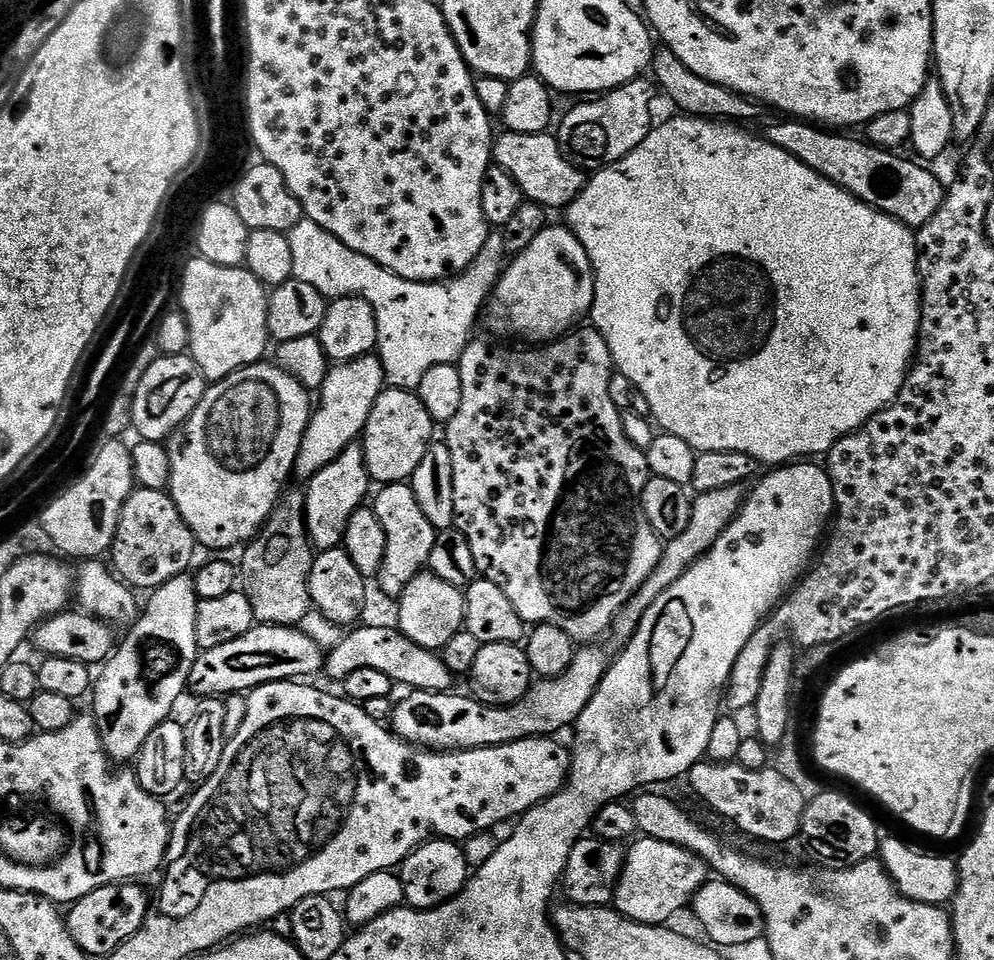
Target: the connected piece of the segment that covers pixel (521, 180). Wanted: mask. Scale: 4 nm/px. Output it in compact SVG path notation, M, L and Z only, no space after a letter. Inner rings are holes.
M505 131L494 140L495 167L506 170L522 190L525 201L541 204L546 210L560 208L566 210L582 194L586 183L585 169L569 160L560 141L548 132L538 134L518 134Z

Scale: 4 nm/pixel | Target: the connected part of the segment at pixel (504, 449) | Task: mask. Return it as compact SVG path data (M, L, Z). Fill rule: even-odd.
M577 327L543 346L516 346L507 348L496 340L469 340L466 350L460 356L458 367L462 378L462 406L458 414L450 418L443 429L443 443L450 450L452 481L454 482L454 514L457 528L470 542L474 553L476 571L483 579L494 582L510 598L514 610L518 610L525 625L549 624L558 626L573 642L596 642L604 631L611 629L618 615L634 598L634 594L647 582L658 566L664 553L660 536L650 526L640 505L642 490L648 477L648 458L641 449L634 447L626 438L620 421L622 413L610 402L610 382L614 375L612 355L606 346L606 338L595 327Z

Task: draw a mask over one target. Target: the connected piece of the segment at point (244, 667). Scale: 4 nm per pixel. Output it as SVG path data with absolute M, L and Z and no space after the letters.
M261 624L254 626L246 634L242 634L242 638L234 638L234 642L226 642L226 646L214 646L214 650L203 650L197 655L194 666L190 670L190 678L188 679L187 691L193 692L196 698L228 698L231 692L241 692L241 694L247 694L252 689L257 688L260 684L269 684L275 680L296 680L297 678L312 678L316 671L323 669L326 664L326 652L325 649L318 647L314 642L310 642L310 638L306 638L306 634L300 632L299 627L293 626L290 628L283 628L277 624Z

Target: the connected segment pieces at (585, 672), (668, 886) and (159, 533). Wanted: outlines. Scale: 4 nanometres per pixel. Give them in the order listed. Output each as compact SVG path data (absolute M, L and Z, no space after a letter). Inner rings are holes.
M584 646L577 651L570 666L561 676L533 683L526 695L513 704L485 704L479 698L455 696L455 691L407 693L401 704L392 710L391 731L409 744L419 744L433 750L489 748L525 740L531 736L552 738L563 728L571 729L586 710L597 686L607 674L610 656L600 646ZM472 699L472 700L471 700Z
M649 836L637 839L632 846L632 849L630 847L627 849L624 857L624 869L620 875L620 881L616 883L614 907L616 911L621 912L626 918L630 918L639 924L667 925L671 921L668 919L679 908L687 909L690 901L696 896L696 892L699 891L701 886L708 883L710 879L708 863L695 856L694 853L687 852L685 848L679 848L670 842L655 840Z
M142 487L133 490L118 518L118 530L110 549L110 564L115 575L133 590L155 590L170 582L170 578L185 575L193 567L196 552L198 545L194 534L190 526L186 526L182 514L178 514L178 506L167 491Z

